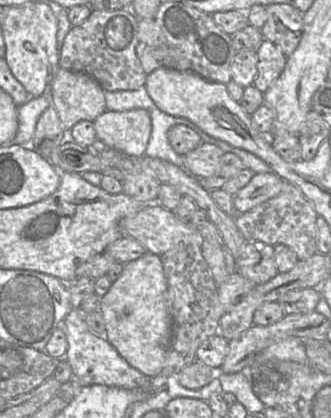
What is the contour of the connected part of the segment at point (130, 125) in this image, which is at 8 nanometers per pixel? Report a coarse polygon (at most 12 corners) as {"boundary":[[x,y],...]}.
{"boundary":[[146,109],[104,111],[96,138],[130,156],[145,154],[151,135]]}

